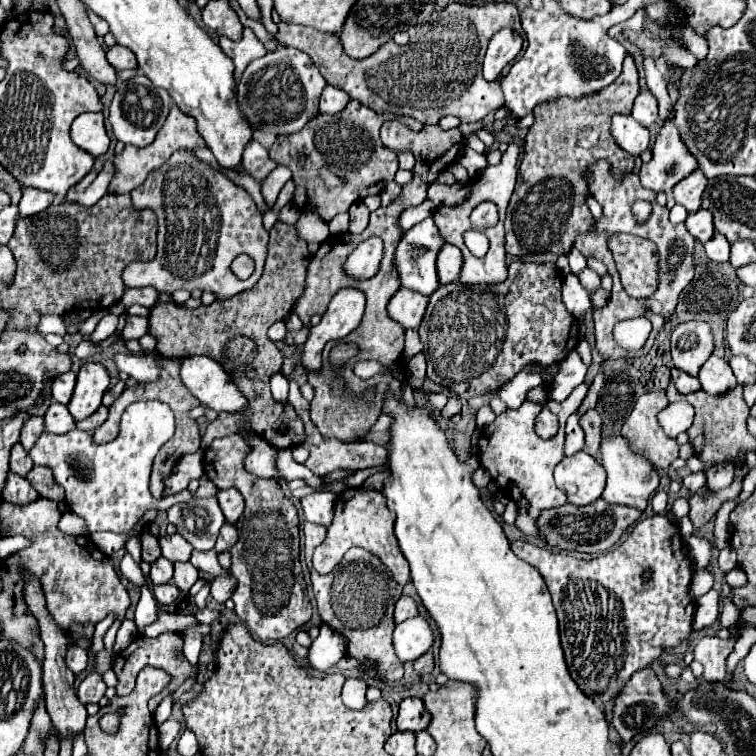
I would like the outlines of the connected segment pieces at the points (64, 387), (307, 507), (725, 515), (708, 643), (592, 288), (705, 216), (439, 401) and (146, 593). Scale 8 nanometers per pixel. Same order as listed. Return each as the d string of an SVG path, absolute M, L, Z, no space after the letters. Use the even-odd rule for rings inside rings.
M66 371L66 373L58 375L54 385L52 385L52 399L68 405L70 397L72 397L72 391L74 391L74 383L76 383L76 373L74 371Z
M314 493L308 497L302 497L302 509L306 515L306 521L328 527L334 519L334 493Z
M726 501L716 513L713 545L718 550L722 550L730 545L730 537L732 529L729 521L729 515L739 503L731 503L735 501ZM730 502L730 503L727 503Z
M732 635L731 640L721 641L717 637L706 636L694 647L694 659L704 665L706 681L728 681L726 675L726 657L734 649L738 637Z
M586 267L578 277L580 277L582 287L588 291L588 295L594 295L594 293L596 293L596 289L600 287L600 277L598 277L594 271L590 271L588 267Z
M698 209L696 213L688 215L686 219L686 229L702 243L706 243L714 235L714 225L712 225L712 213L706 209Z
M430 393L425 395L425 400L432 409L441 411L445 407L448 397L443 393Z
M146 583L140 587L140 593L142 595L140 595L140 601L136 605L136 617L134 617L134 621L136 621L136 627L142 631L146 625L150 625L156 619L158 605L156 605L156 599L154 599L154 595L148 589Z

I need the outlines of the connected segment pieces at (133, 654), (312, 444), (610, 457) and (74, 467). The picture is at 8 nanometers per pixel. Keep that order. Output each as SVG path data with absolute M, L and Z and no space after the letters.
M162 633L162 635L154 637L154 639L144 637L144 635L138 635L124 651L120 651L120 653L114 655L114 665L112 665L112 669L114 669L116 677L118 677L118 685L116 685L118 695L128 695L128 693L132 693L134 681L136 681L136 671L140 671L140 669L146 667L146 665L156 665L156 667L168 671L168 673L172 675L172 683L160 694L156 695L156 697L152 697L148 702L148 708L153 714L164 697L175 692L180 685L184 685L186 679L196 677L196 673L198 673L198 667L196 667L196 665L190 665L188 659L182 657L182 647L184 647L184 639L182 639L180 633Z
M290 381L290 395L288 395L288 403L294 407L294 411L298 413L298 417L302 419L304 423L304 433L306 433L306 441L302 441L302 447L306 447L310 451L310 457L306 459L306 467L318 475L318 477L324 477L326 473L334 471L334 469L352 469L352 471L358 471L358 469L366 469L366 467L378 467L378 465L384 465L388 461L388 451L372 441L352 441L352 443L344 443L344 441L338 441L338 439L326 439L318 433L318 429L312 425L310 417L308 417L308 409L310 409L310 403L300 395L300 389L296 385L296 381Z
M620 435L602 439L602 445L600 445L600 463L604 465L604 469L608 473L608 481L606 481L606 489L602 493L602 499L606 503L610 503L610 505L628 505L628 507L644 511L646 505L648 505L650 495L658 487L658 473L656 473L656 469L646 459L638 457L628 447L626 439L620 437Z
M136 401L129 405L120 420L120 433L114 441L104 445L90 443L90 433L74 429L66 435L42 433L36 445L30 449L34 465L44 465L54 471L54 479L66 491L66 505L72 513L86 521L90 533L112 531L130 535L144 519L146 511L168 511L172 505L194 498L215 496L218 487L206 474L198 489L192 493L185 489L166 498L155 499L148 489L152 461L160 447L174 435L174 415L166 403L160 401Z

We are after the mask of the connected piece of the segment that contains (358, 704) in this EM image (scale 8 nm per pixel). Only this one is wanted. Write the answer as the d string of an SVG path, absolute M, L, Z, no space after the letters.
M346 679L344 689L342 689L342 701L355 710L361 710L368 699L366 699L368 685L364 679Z

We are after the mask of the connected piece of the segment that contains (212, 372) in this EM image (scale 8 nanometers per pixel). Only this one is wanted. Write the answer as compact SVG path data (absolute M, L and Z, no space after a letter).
M194 355L180 359L180 377L190 393L200 399L200 403L218 413L242 413L246 407L246 397L242 397L236 389L232 377L210 357Z

